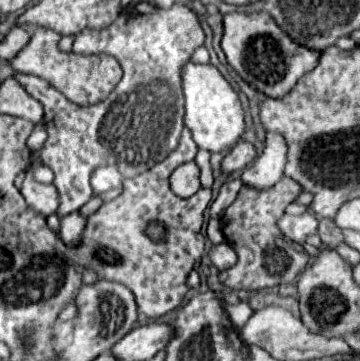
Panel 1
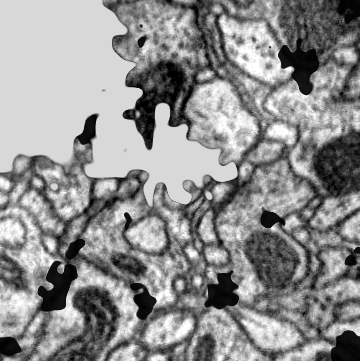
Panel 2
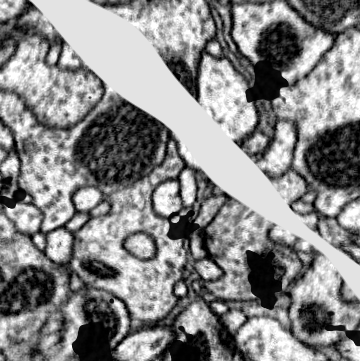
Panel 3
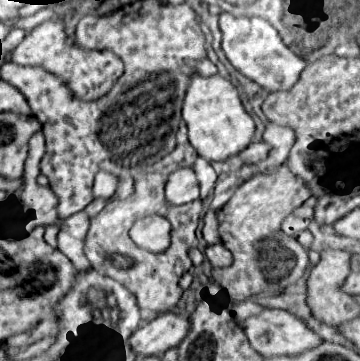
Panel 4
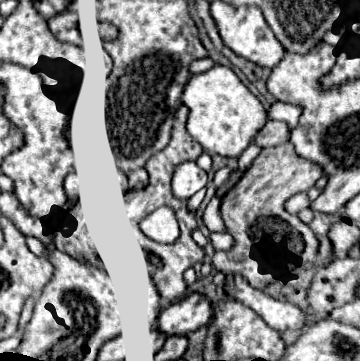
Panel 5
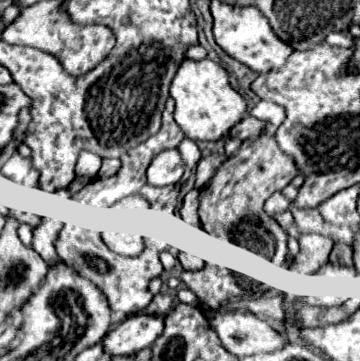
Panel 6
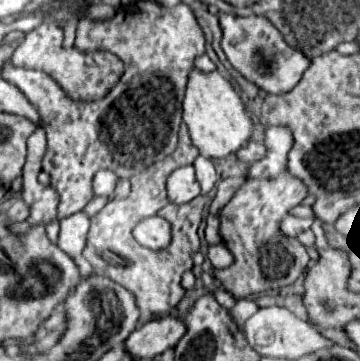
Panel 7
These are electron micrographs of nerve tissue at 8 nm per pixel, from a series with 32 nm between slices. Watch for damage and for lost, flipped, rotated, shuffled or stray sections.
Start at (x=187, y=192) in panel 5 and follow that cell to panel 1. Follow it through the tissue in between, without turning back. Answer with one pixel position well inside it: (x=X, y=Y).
(x=185, y=182)

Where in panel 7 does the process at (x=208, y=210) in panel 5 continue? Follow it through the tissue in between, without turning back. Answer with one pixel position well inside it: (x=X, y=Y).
(x=213, y=235)

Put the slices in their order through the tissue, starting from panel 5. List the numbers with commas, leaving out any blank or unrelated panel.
5, 2, 6, 4, 7, 3, 1

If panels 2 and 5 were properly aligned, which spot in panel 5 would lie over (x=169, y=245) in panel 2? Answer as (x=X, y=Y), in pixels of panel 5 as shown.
(x=181, y=234)

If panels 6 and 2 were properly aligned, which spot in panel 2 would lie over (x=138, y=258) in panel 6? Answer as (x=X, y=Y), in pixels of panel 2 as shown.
(x=164, y=254)

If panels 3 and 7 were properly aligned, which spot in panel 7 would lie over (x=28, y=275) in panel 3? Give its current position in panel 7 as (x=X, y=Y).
(x=40, y=264)

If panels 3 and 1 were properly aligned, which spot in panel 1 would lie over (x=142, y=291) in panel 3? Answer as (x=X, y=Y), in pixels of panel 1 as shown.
(x=151, y=282)

